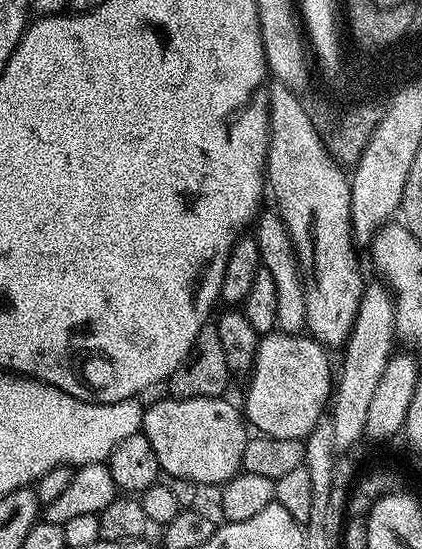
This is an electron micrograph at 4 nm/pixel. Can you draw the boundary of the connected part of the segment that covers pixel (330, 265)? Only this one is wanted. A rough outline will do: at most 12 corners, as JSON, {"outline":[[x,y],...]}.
{"outline":[[271,85],[268,182],[307,239],[304,326],[350,337],[364,291],[351,183],[302,100]]}

